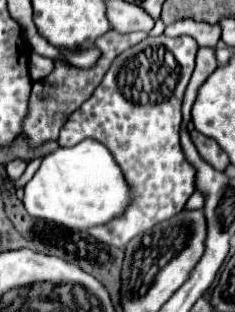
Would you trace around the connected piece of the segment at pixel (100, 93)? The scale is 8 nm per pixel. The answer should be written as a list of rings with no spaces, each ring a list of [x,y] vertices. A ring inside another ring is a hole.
[[[167,35],[143,39],[113,61],[95,93],[71,113],[61,127],[57,141],[61,147],[73,147],[87,137],[103,143],[121,167],[131,189],[131,203],[123,215],[105,225],[87,229],[97,241],[125,247],[133,237],[181,213],[183,205],[193,195],[193,167],[185,161],[179,131],[181,103],[195,69],[197,49],[197,41],[187,35],[175,39]]]

